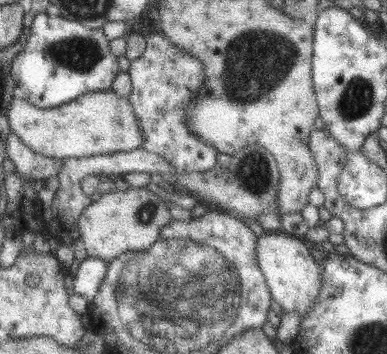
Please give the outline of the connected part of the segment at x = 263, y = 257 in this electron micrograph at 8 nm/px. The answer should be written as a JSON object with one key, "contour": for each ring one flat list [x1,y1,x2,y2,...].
{"contour":[[281,230,265,231,256,238,254,251,270,298,275,300,284,312,297,312,301,318,312,307,319,292,322,271,321,265,315,263,310,250,303,244,303,239,283,233]]}

